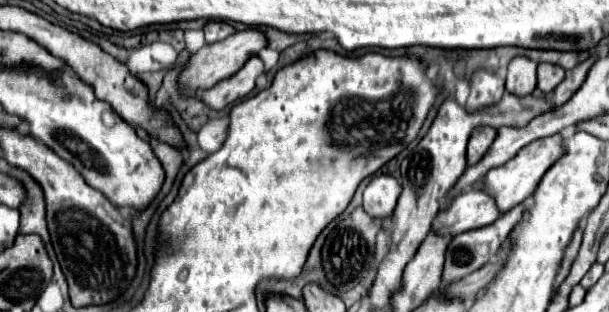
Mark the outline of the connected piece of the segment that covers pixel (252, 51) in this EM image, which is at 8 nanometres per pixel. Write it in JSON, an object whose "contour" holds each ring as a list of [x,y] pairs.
{"contour":[[[242,30],[242,32],[236,32],[228,38],[224,38],[222,42],[206,44],[196,54],[192,54],[188,66],[180,74],[180,84],[182,84],[182,88],[188,88],[190,94],[194,94],[196,88],[212,88],[220,80],[234,76],[248,62],[248,58],[256,56],[266,44],[268,44],[268,40],[266,40],[264,32],[260,32],[260,30]]]}

